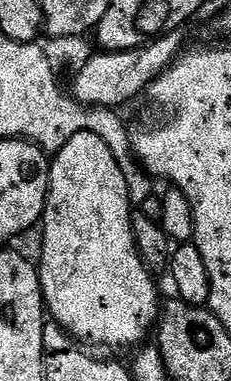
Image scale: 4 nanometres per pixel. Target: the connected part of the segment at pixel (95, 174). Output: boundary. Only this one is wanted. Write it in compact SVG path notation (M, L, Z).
M80 133L75 139L67 139L67 143L52 158L49 166L49 194L45 204L45 216L43 226L45 230L41 233L41 261L39 260L39 272L41 275L41 290L45 296L45 308L48 316L56 324L60 325L66 333L72 335L78 342L90 341L93 345L106 345L109 349L129 349L140 346L146 340L145 336L154 332L159 321L159 314L163 309L162 298L157 298L157 285L154 274L143 263L143 259L137 250L135 235L133 234L134 206L129 203L129 192L127 191L127 179L115 159L111 155L111 147L99 139L94 133Z

